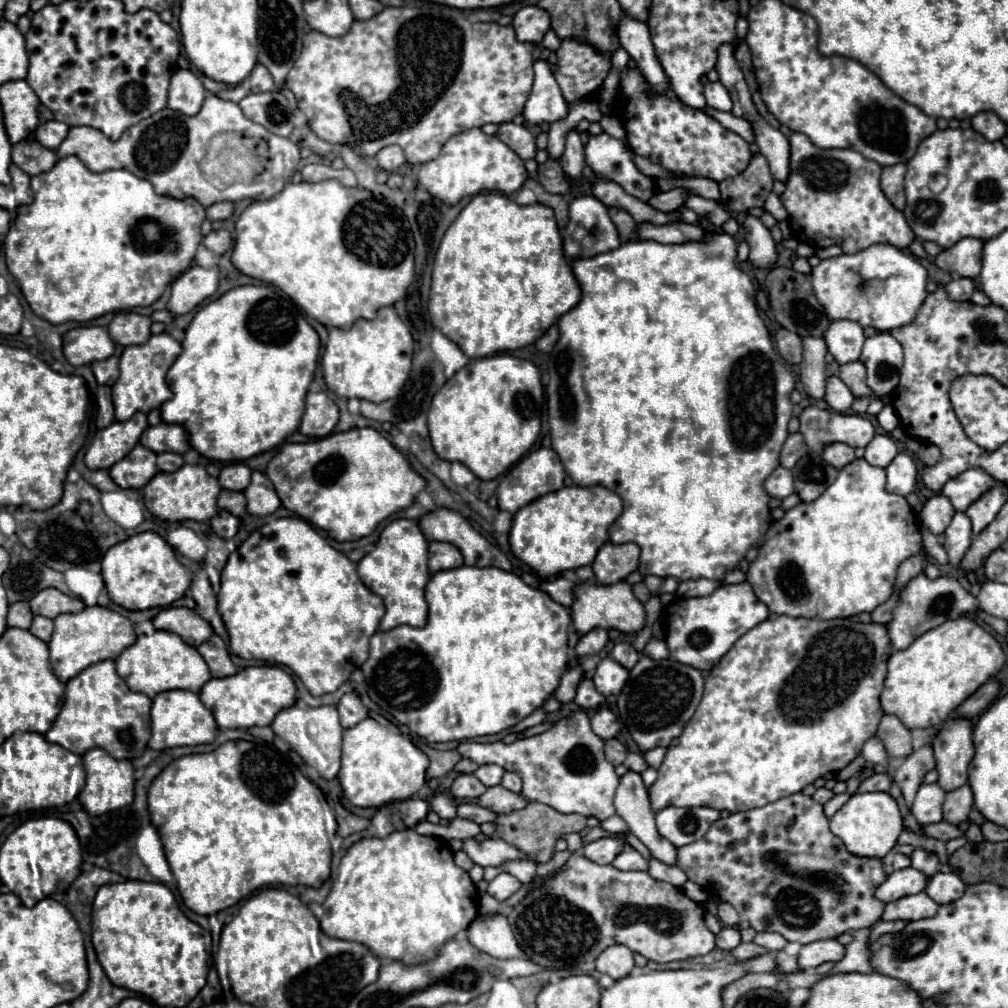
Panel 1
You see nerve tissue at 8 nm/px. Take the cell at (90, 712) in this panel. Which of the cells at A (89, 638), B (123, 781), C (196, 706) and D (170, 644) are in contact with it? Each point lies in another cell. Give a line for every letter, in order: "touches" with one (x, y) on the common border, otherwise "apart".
A: touches (88, 666)
B: touches (108, 753)
C: touches (150, 723)
D: touches (127, 684)

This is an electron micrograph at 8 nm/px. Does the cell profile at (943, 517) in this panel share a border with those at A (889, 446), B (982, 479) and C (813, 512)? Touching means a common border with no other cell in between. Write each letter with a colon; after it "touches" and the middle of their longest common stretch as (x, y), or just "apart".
A: apart
B: touches (949, 501)
C: touches (918, 521)

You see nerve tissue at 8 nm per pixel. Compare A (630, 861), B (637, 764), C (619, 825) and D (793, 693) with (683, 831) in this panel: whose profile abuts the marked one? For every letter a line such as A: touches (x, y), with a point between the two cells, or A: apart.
A: apart
B: apart
C: apart
D: touches (688, 807)

